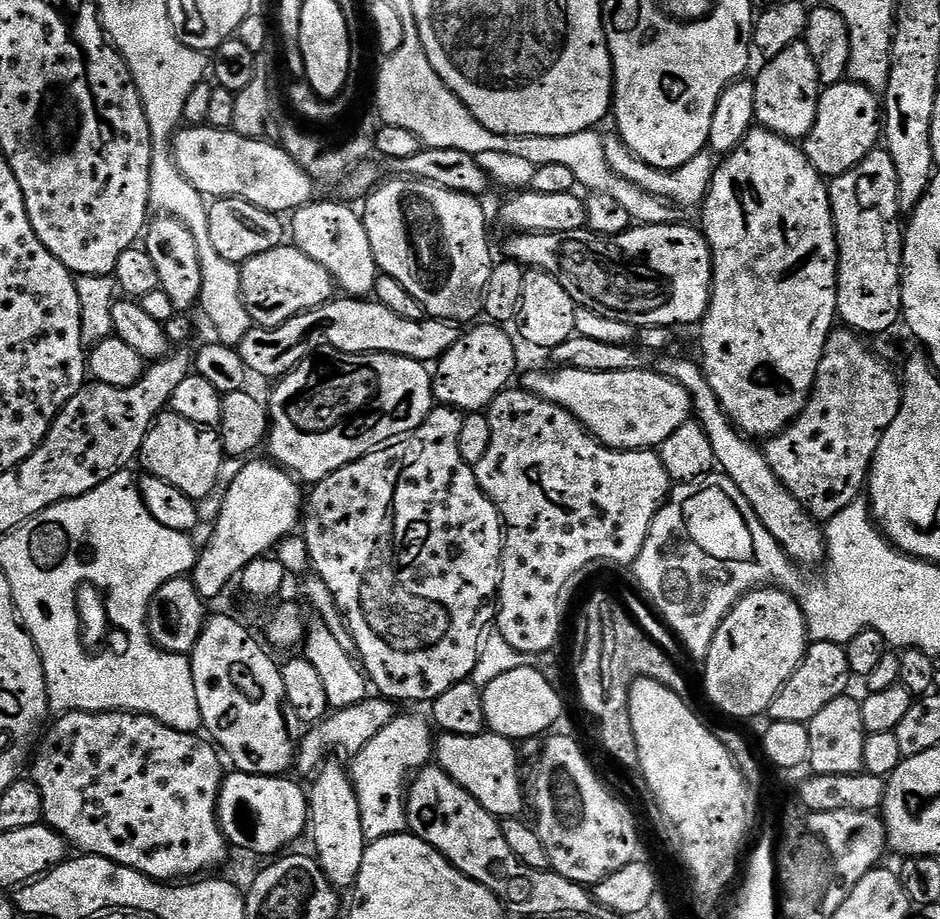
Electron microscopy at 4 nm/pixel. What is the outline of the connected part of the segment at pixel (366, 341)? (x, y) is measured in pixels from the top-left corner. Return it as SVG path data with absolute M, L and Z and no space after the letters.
M372 298L333 299L320 308L303 312L301 316L290 318L276 328L254 326L242 338L238 351L249 373L256 376L276 376L283 378L309 356L321 350L331 349L333 353L388 352L392 356L405 356L421 362L439 361L462 332L455 323L435 318L407 320L398 318L386 306Z

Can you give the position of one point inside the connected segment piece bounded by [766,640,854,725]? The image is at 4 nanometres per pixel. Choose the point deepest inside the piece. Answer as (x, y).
(824, 674)

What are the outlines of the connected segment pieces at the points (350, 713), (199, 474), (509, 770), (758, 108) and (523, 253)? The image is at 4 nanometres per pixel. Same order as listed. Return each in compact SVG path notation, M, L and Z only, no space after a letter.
M369 696L352 707L333 711L319 724L313 725L302 737L297 745L297 754L294 761L296 770L302 774L313 775L323 767L329 750L338 748L344 750L348 756L359 753L374 738L383 727L388 726L398 714L397 705L387 697Z
M165 410L146 434L138 460L144 463L143 471L147 475L162 478L162 482L174 486L189 500L203 502L220 480L226 453L215 431L194 426L194 422L186 422L186 418L178 418L178 414Z
M444 734L435 741L434 756L439 767L453 776L487 812L497 818L516 818L521 815L524 804L526 808L526 788L520 785L520 764L516 761L516 748L517 745L507 736Z
M797 42L786 46L782 54L767 61L757 76L754 76L755 123L793 142L803 141L818 118L818 102L822 85L818 78L818 65L810 54L810 46Z
M677 222L675 224L642 224L633 226L627 232L617 236L598 236L594 232L581 230L578 232L563 232L554 234L553 232L542 232L539 234L512 234L508 240L508 245L504 248L503 255L507 259L515 260L516 263L524 265L525 269L545 272L550 274L570 294L570 298L577 306L589 308L591 312L597 312L602 318L614 318L618 322L635 324L637 326L659 326L662 328L672 328L676 324L699 325L704 319L708 303L712 297L712 252L708 249L708 239L704 237L703 231L699 227L691 228L688 224Z

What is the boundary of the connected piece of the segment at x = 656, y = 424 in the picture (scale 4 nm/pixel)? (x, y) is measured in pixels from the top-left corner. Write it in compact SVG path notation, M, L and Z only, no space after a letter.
M557 367L556 372L528 372L522 381L524 391L541 396L546 402L554 402L562 406L572 417L588 431L589 436L595 436L607 448L621 450L652 450L666 442L678 426L689 423L693 415L692 395L678 382L666 379L655 370L635 368L625 372L591 372L577 368Z

